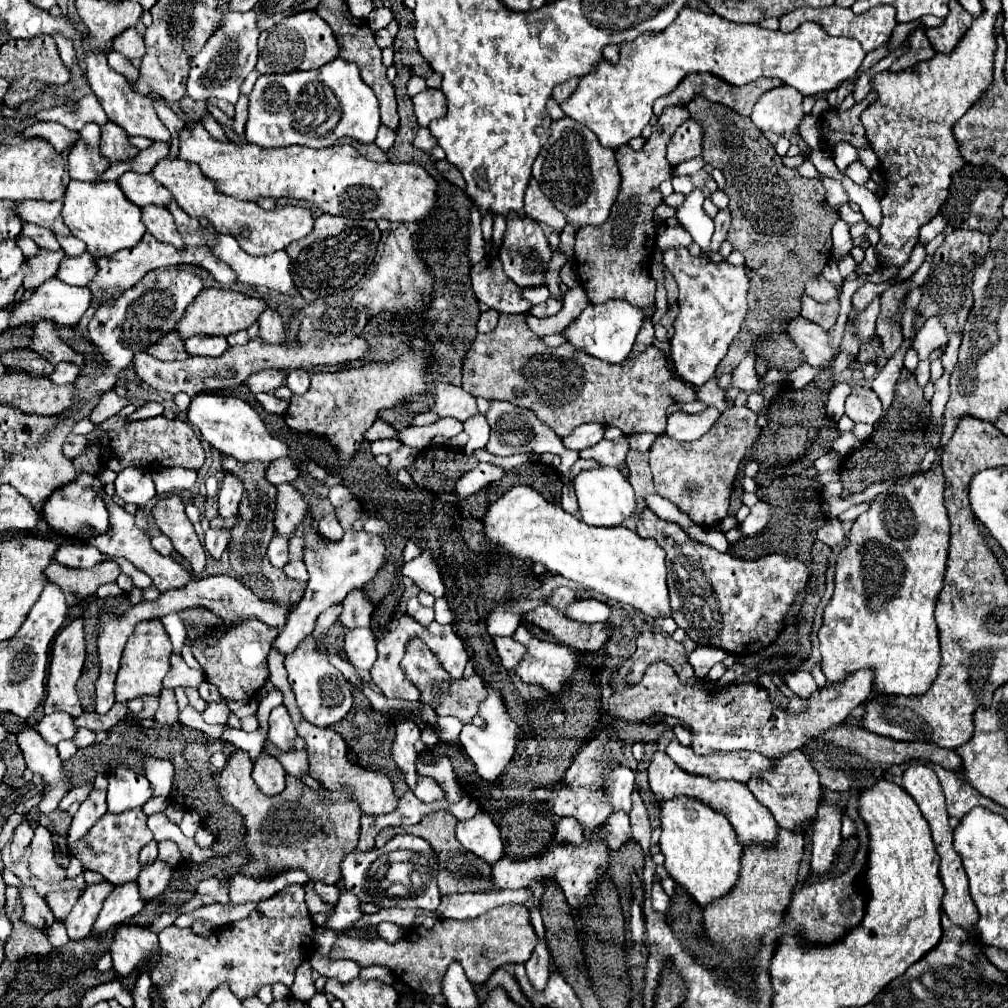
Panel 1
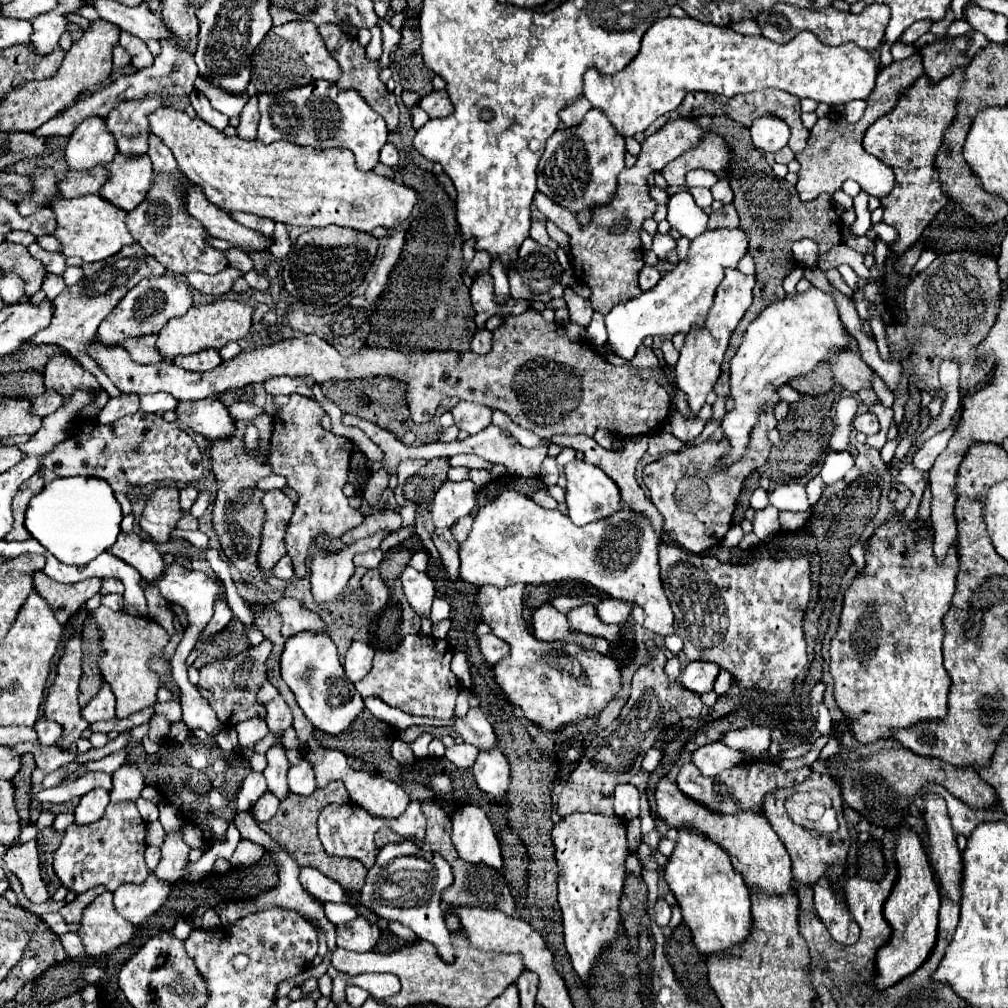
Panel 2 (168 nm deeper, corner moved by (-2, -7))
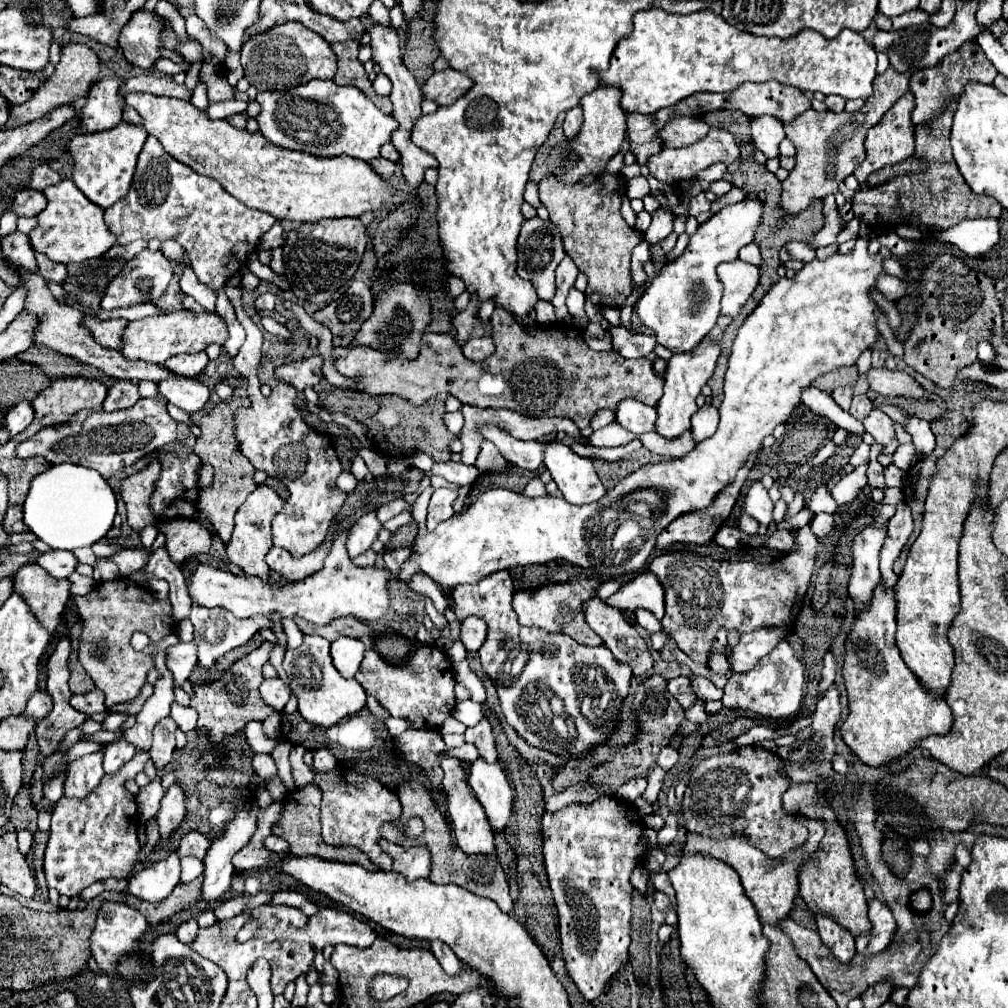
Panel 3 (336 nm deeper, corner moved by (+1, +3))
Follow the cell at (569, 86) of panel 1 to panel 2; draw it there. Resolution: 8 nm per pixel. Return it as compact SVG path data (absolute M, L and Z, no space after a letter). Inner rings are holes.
M578 99L576 103L572 103L572 107L568 107L568 109L564 109L562 113L560 113L560 119L568 125L568 127L576 127L576 125L580 125L580 121L584 119L584 115L586 115L586 111L590 111L592 109L592 105L586 101L586 99Z

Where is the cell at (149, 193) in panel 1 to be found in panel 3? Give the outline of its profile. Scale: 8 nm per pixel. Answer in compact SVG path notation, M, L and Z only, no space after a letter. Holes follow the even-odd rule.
M119 123L115 129L89 133L89 135L75 135L69 143L69 153L75 161L73 181L75 185L99 207L107 209L109 205L117 203L125 193L129 193L129 185L133 181L133 169L137 165L137 157L147 141L145 127Z

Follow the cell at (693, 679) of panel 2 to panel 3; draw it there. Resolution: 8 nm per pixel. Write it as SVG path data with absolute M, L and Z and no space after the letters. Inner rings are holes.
M691 675L689 679L691 679L691 687L697 693L697 697L707 699L707 701L709 699L721 699L723 697L723 691L719 687L715 687L713 681L709 681L705 677L697 677L697 675Z

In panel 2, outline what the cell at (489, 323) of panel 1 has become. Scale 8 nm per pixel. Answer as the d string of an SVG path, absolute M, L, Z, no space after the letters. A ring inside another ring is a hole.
M488 329L478 331L478 333L474 335L474 339L472 339L470 349L472 349L474 353L478 353L478 355L486 355L486 353L492 349L492 333L490 333Z

